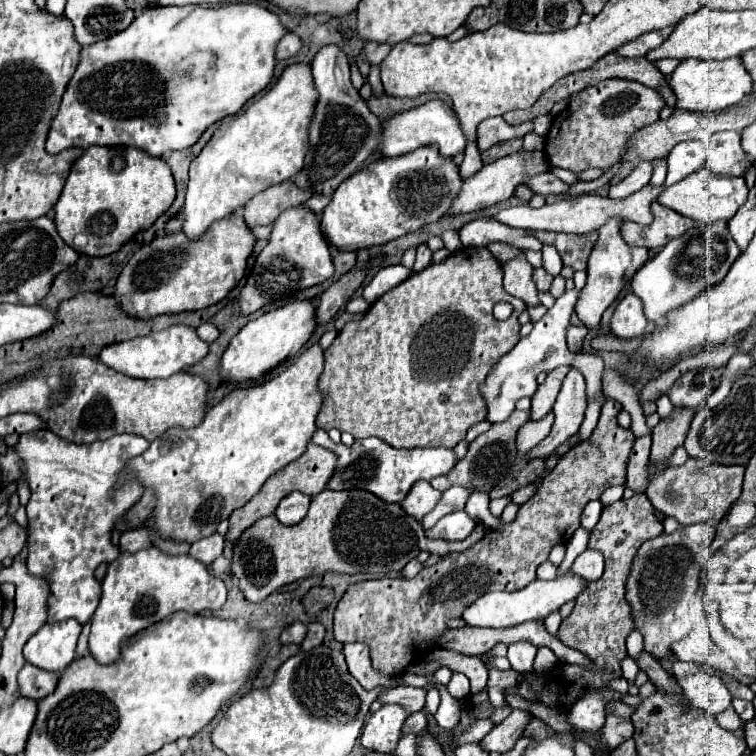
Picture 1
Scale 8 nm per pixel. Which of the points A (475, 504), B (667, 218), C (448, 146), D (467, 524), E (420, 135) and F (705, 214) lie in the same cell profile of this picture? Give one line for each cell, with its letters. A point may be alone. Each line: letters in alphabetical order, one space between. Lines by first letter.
A
B
C E
D
F

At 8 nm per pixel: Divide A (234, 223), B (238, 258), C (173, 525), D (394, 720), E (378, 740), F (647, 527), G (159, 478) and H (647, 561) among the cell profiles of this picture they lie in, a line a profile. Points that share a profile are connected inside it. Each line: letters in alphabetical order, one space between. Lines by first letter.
A B
C G
D E
F
H

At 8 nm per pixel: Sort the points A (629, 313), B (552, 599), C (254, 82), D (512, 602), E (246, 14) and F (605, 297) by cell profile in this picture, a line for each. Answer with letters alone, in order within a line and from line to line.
A
B D
C E
F

